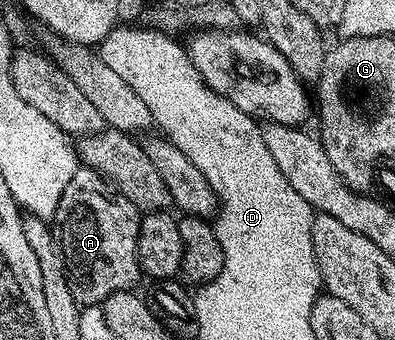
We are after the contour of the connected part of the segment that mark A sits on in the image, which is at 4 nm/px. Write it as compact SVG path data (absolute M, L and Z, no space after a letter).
M79 167L72 175L72 183L68 183L68 187L64 187L64 195L60 195L60 207L56 207L52 218L53 228L56 230L56 240L58 248L62 251L62 261L66 264L66 282L72 290L72 295L79 303L79 306L85 307L88 305L101 305L104 299L108 299L108 295L112 295L116 291L124 291L125 289L133 290L134 284L140 278L140 270L138 267L138 223L140 214L136 206L123 195L115 191L110 182L105 177L100 176L95 169Z

